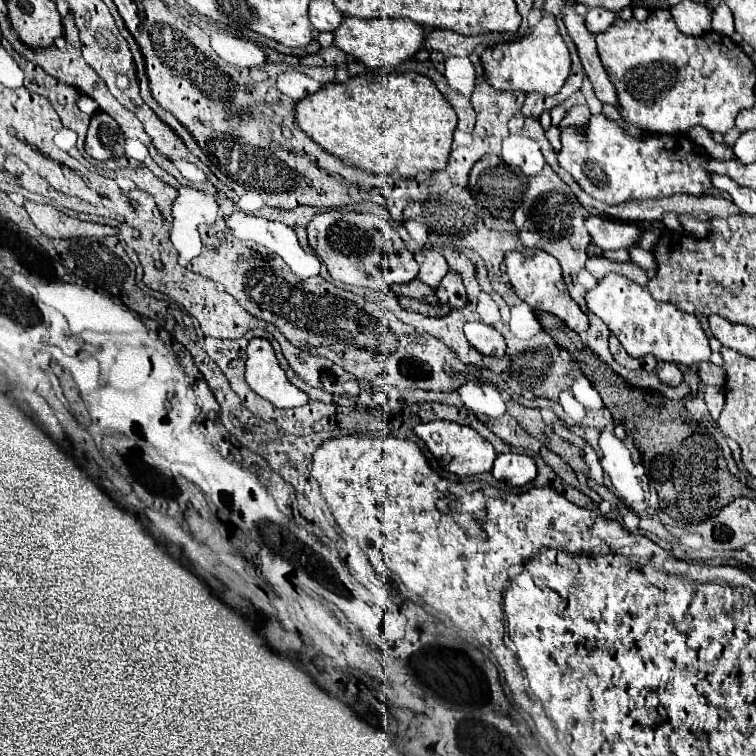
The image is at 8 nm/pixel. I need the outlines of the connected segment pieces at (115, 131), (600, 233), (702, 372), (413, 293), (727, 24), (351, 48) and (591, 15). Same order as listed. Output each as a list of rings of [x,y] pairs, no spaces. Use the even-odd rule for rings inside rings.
[[[97,112],[91,118],[85,140],[85,152],[101,162],[125,156],[125,136],[111,116]]]
[[[587,216],[585,226],[593,238],[593,244],[601,250],[619,250],[637,246],[643,236],[643,230],[635,224],[613,222],[607,216]]]
[[[703,362],[703,366],[699,366],[699,378],[701,378],[703,386],[723,386],[725,370],[711,362]]]
[[[415,278],[415,280],[411,280],[409,284],[399,284],[399,286],[393,286],[393,292],[395,292],[397,296],[415,298],[415,300],[429,302],[429,304],[437,302],[437,298],[435,298],[435,290],[433,290],[433,288],[429,288],[427,284],[419,282],[417,278]]]
[[[721,2],[713,12],[713,30],[719,34],[725,34],[725,36],[731,36],[735,32],[733,30],[733,16],[731,16],[731,10],[725,2]]]
[[[345,18],[335,30],[335,46],[345,54],[359,58],[369,68],[387,68],[399,66],[405,60],[413,58],[419,50],[423,50],[427,30],[407,18],[377,18],[377,20],[359,20]]]
[[[593,6],[587,10],[587,16],[585,16],[585,26],[591,34],[601,34],[605,32],[609,26],[613,26],[613,22],[617,20],[617,14],[607,10],[607,8],[601,8],[601,6]]]

